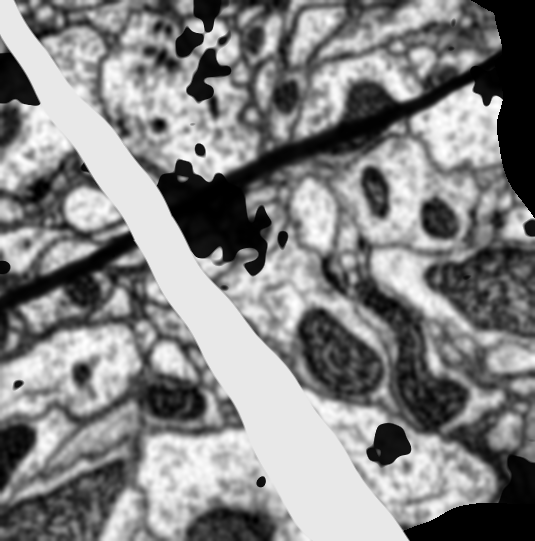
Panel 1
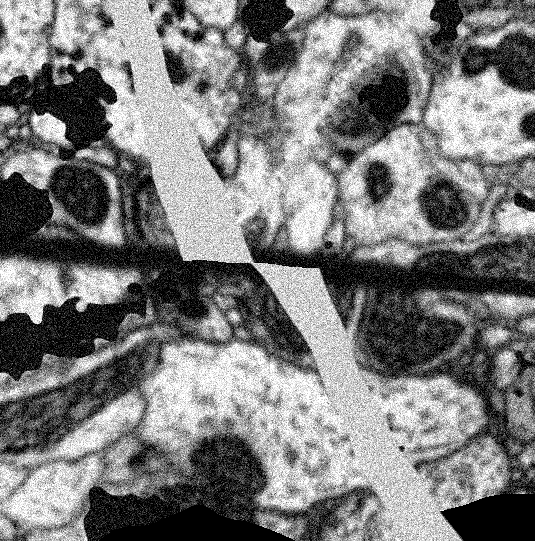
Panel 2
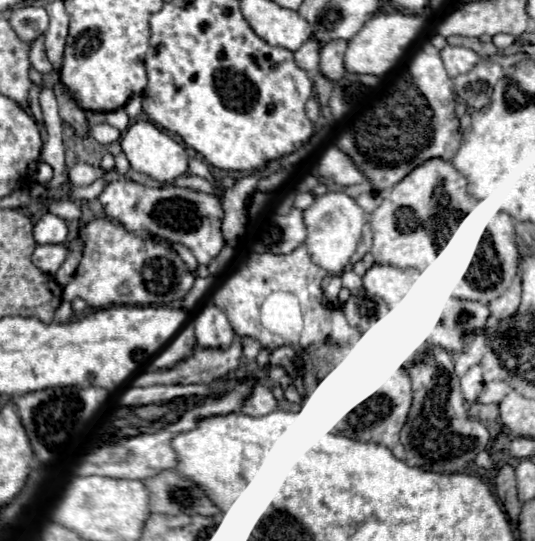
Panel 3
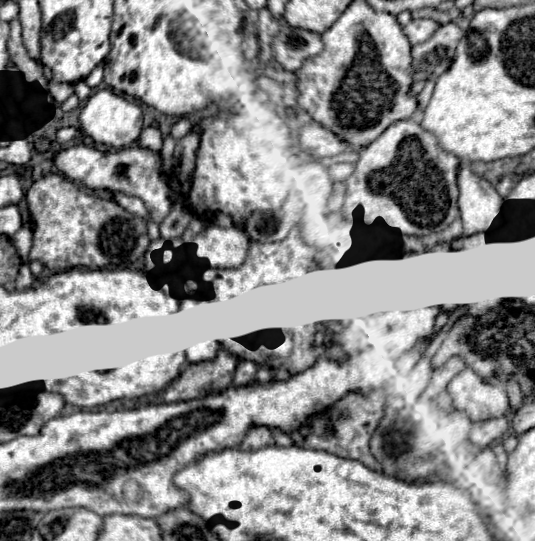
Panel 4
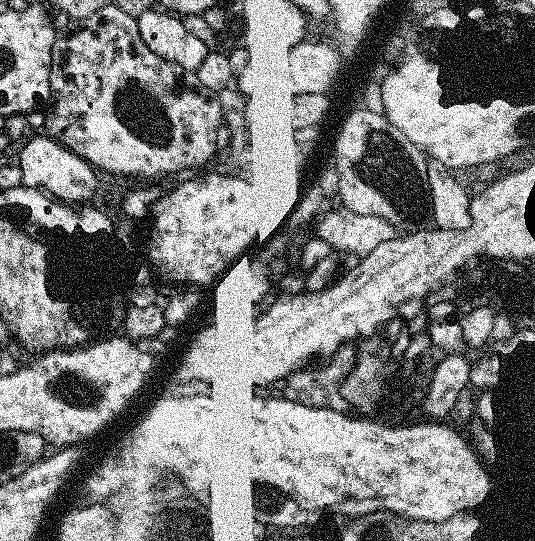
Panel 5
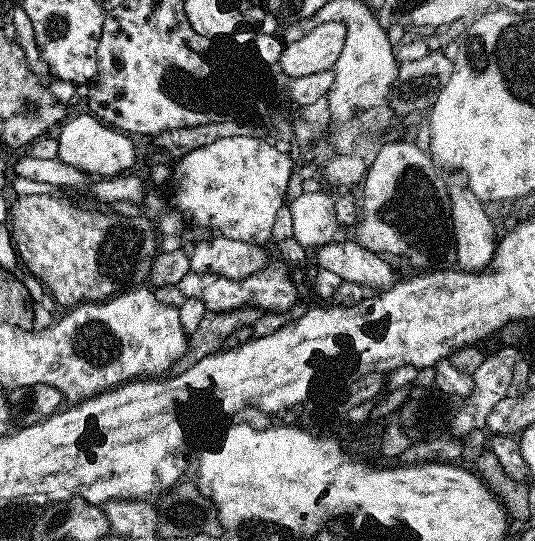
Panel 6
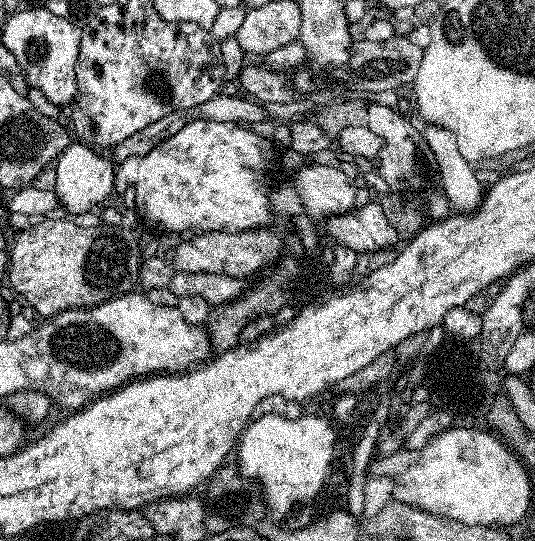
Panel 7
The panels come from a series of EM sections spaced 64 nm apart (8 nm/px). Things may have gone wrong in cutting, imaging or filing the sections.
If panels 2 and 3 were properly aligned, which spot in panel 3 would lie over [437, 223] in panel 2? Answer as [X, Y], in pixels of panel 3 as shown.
[474, 283]

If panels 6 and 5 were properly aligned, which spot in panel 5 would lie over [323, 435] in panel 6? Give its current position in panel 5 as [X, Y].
[319, 411]

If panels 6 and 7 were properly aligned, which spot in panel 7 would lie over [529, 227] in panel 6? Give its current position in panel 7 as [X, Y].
[519, 179]

